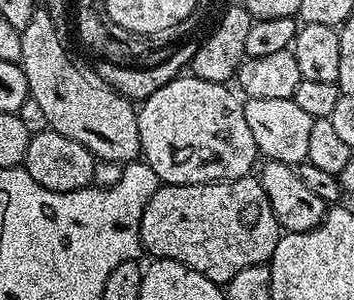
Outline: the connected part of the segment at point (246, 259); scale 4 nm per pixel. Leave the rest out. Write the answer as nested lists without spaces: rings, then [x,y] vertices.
[[[254,177],[217,183],[171,183],[159,186],[140,217],[142,251],[154,259],[174,259],[214,283],[229,283],[240,269],[269,264],[280,238],[276,213]]]

